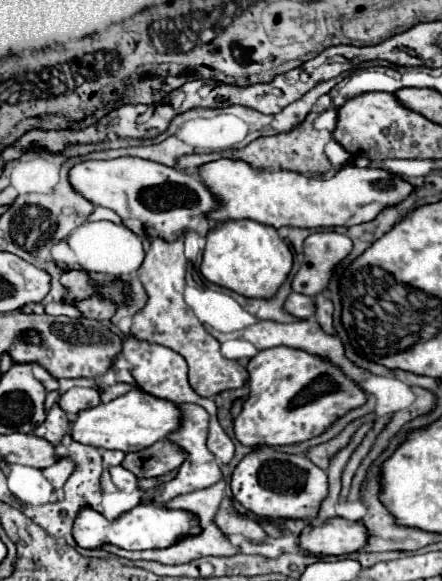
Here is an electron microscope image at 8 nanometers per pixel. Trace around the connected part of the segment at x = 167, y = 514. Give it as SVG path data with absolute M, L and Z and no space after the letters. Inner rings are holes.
M141 502L135 508L131 508L125 516L117 520L107 520L95 510L81 510L75 526L73 526L73 538L83 548L101 548L105 542L111 542L125 550L147 550L147 548L167 548L175 540L183 538L185 534L199 532L197 518L185 510L163 510L157 504Z

